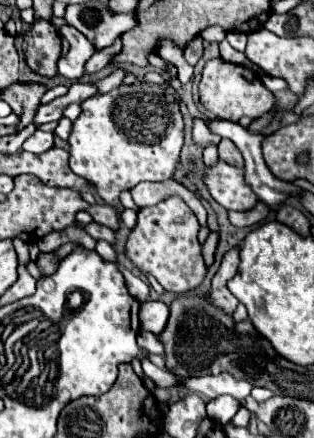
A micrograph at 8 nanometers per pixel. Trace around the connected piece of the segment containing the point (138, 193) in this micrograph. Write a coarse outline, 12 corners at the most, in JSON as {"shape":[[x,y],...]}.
{"shape":[[173,178],[139,182],[131,196],[139,208],[155,206],[167,196],[179,194],[207,226],[207,210],[185,186]]}

